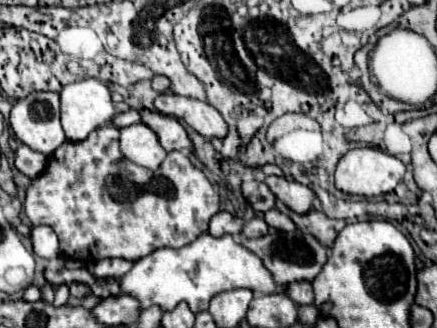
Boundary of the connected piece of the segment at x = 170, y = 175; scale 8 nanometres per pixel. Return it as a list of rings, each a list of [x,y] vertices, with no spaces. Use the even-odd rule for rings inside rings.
[[[101,126],[85,138],[85,142],[65,142],[49,156],[47,168],[31,180],[24,201],[24,211],[33,226],[45,224],[59,236],[59,252],[71,260],[85,264],[103,258],[139,260],[157,248],[181,248],[207,232],[209,218],[219,212],[219,194],[207,176],[191,164],[187,154],[169,152],[165,162],[155,170],[147,170],[129,162],[119,150],[119,128]]]

